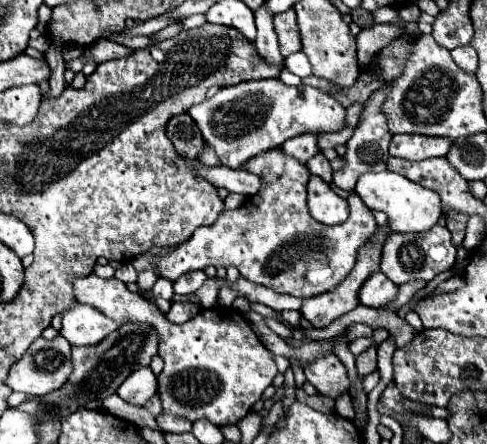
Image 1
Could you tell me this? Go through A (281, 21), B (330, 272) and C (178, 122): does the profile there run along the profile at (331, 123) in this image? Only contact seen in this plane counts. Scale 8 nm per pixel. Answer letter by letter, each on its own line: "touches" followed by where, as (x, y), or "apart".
A: apart
B: touches (259, 153)
C: touches (197, 126)

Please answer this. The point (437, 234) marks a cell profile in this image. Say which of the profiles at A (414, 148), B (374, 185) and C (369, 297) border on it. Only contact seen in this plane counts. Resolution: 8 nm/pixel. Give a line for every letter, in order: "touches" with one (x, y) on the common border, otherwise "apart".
A: apart
B: touches (414, 232)
C: touches (384, 273)

